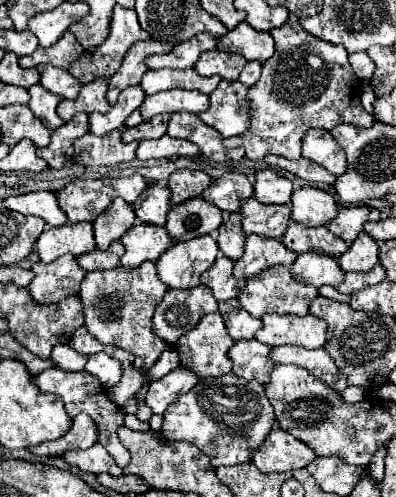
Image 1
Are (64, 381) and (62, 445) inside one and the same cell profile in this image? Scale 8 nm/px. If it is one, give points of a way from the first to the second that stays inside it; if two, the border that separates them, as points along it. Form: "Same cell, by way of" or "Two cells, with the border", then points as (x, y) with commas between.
Two cells, with the border (72, 419), (77, 414), (80, 413), (85, 413), (91, 416), (91, 418), (95, 421), (95, 424), (98, 428), (98, 441)

